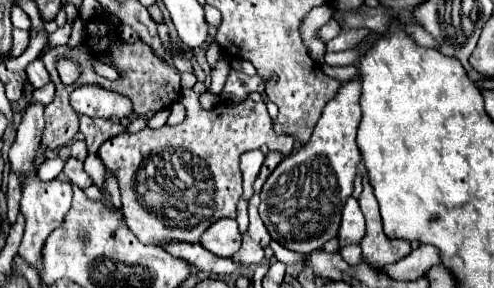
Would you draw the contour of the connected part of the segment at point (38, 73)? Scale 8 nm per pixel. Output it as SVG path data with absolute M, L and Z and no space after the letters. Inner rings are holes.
M36 57L36 59L26 67L26 75L28 75L28 79L34 83L34 89L44 87L44 85L50 81L50 75L48 75L48 71L46 71L46 67L44 67L44 63L42 63L40 57Z

